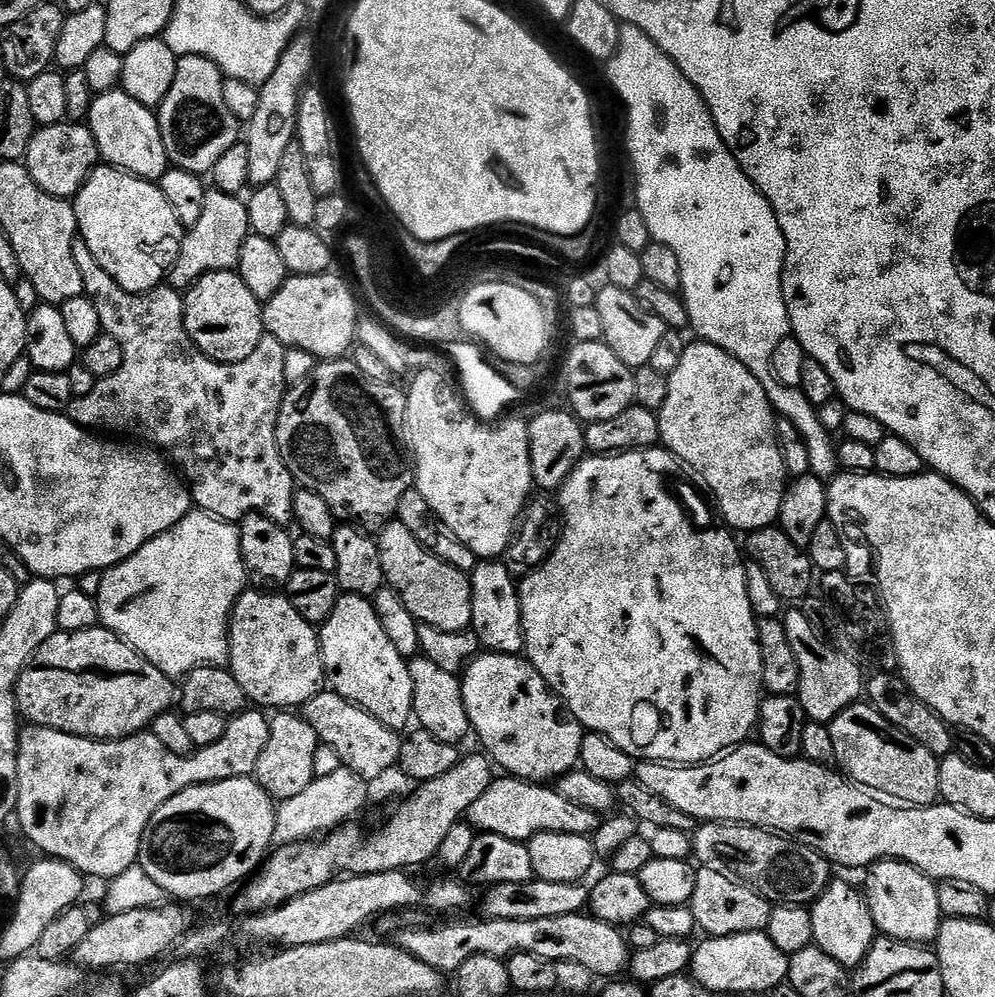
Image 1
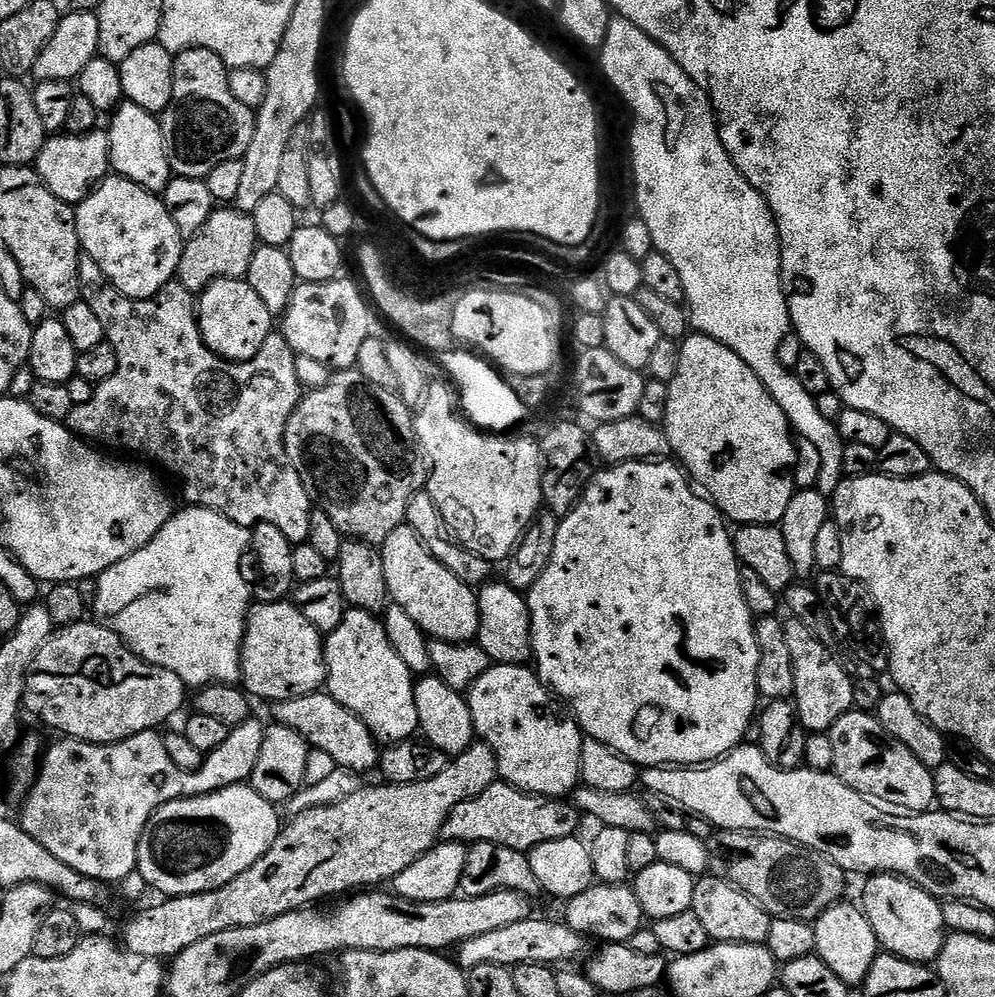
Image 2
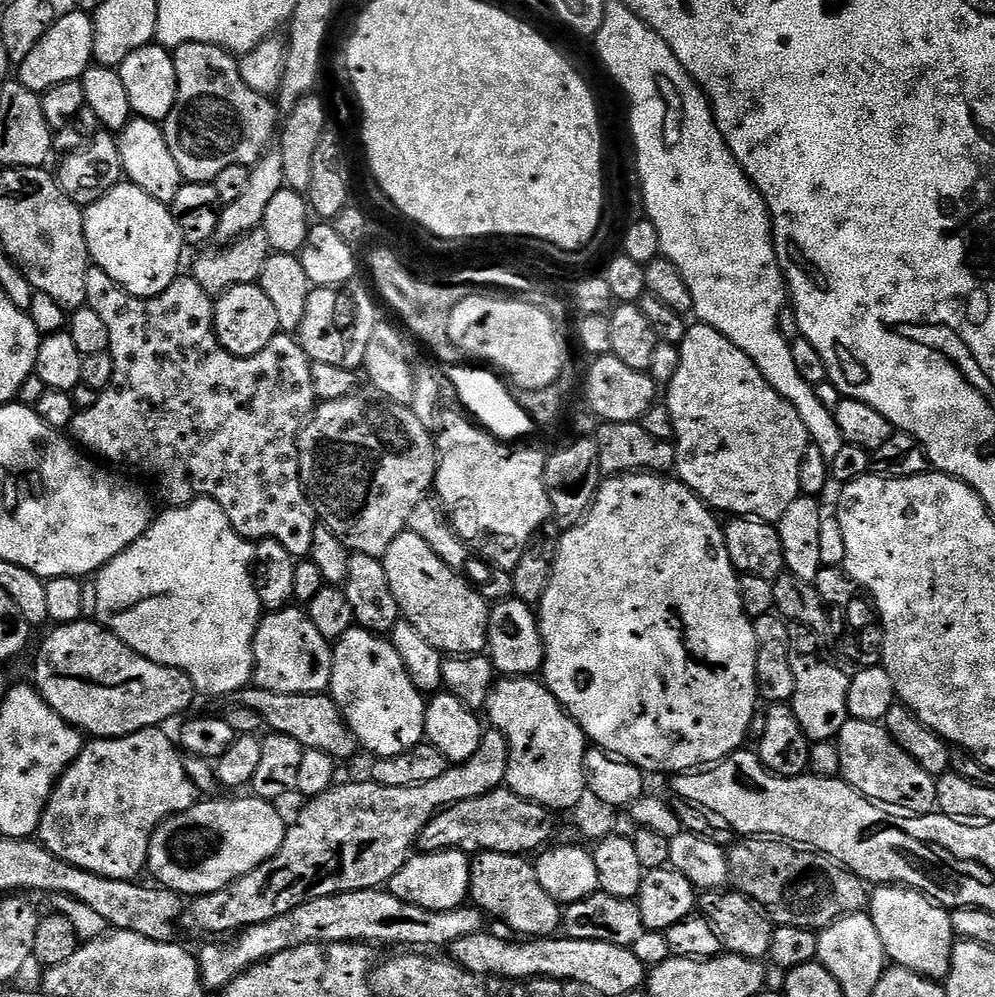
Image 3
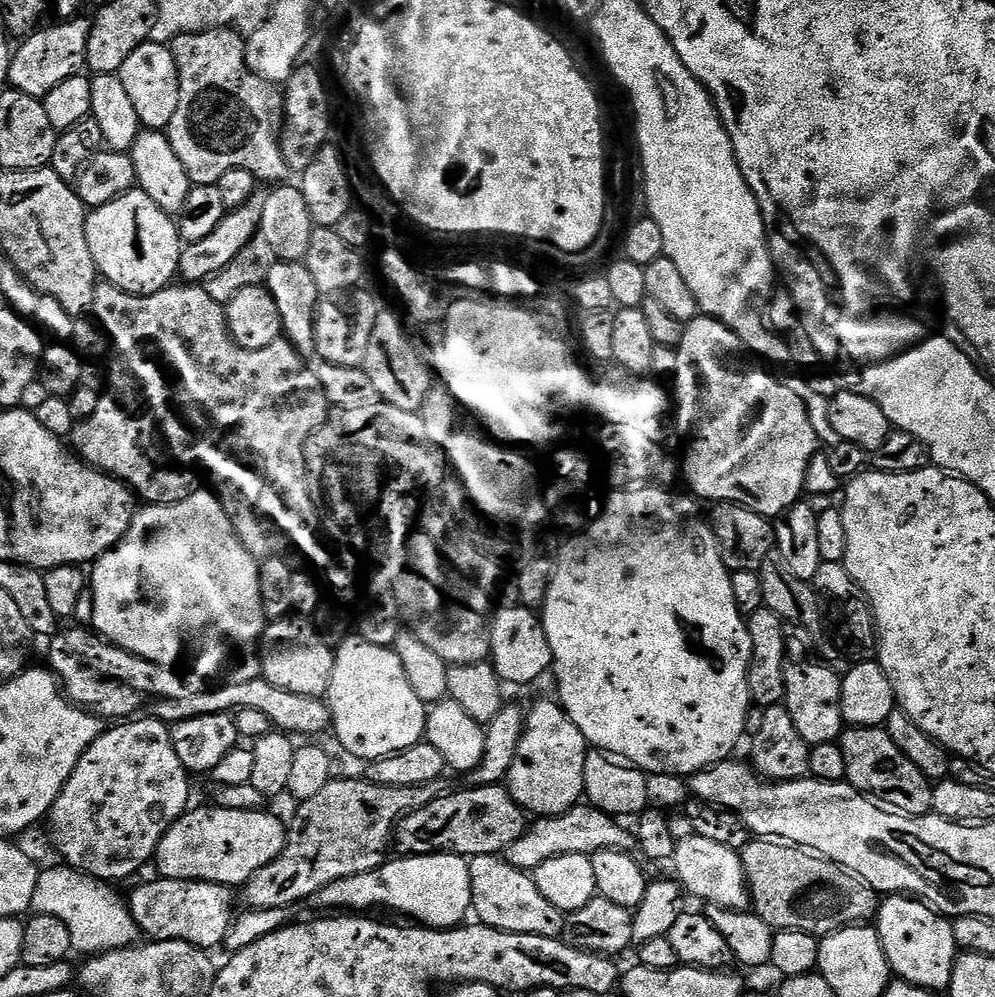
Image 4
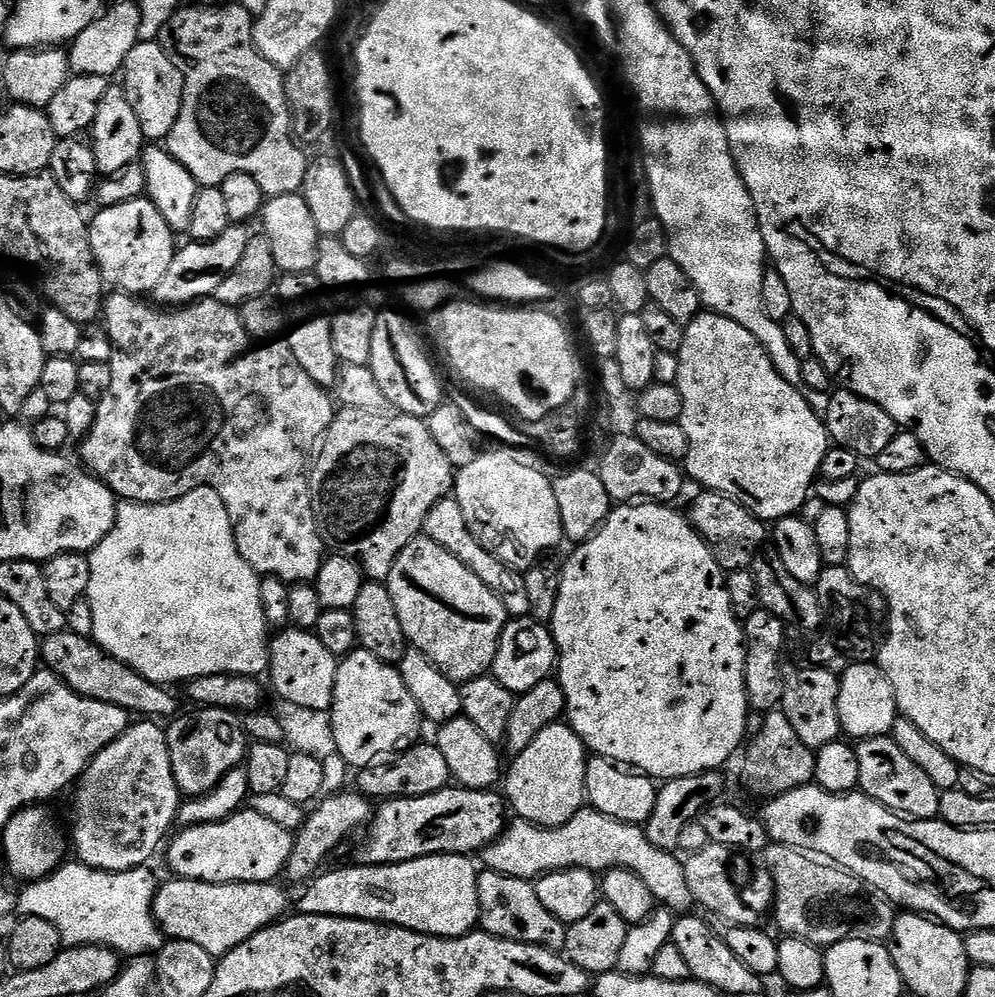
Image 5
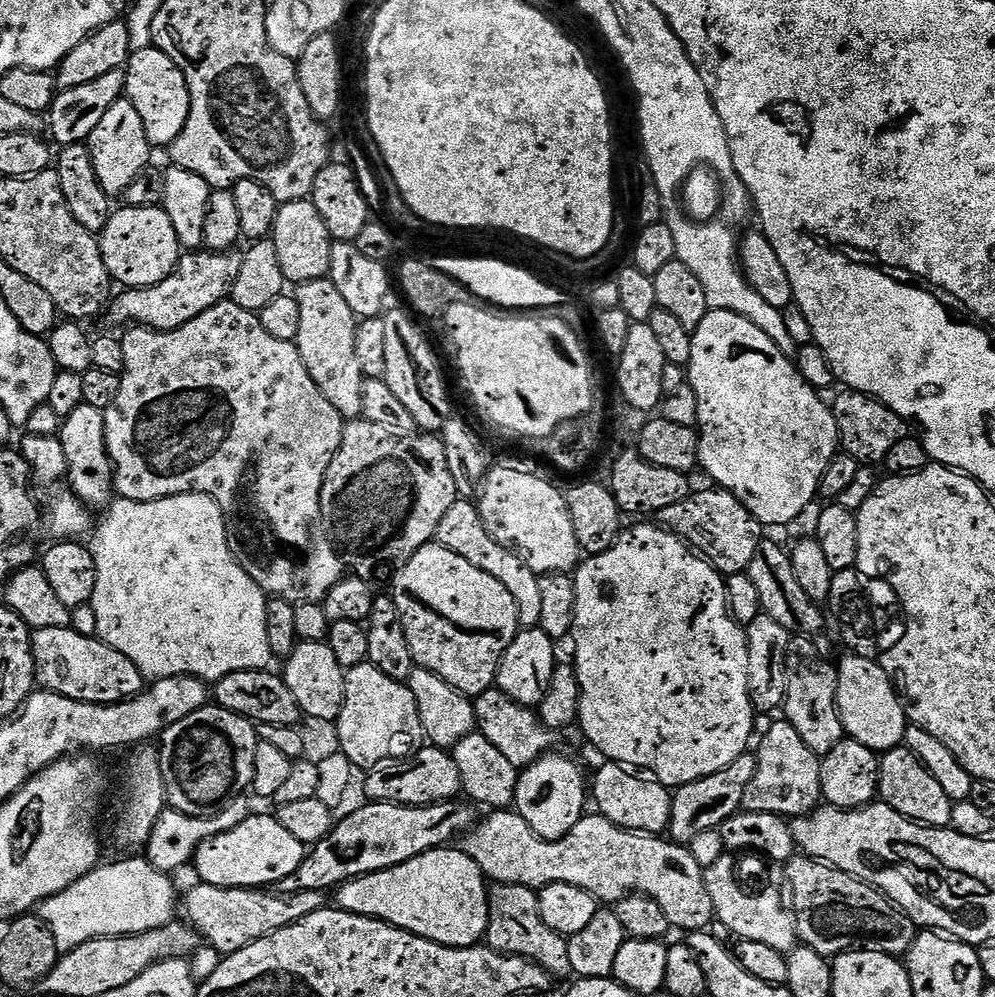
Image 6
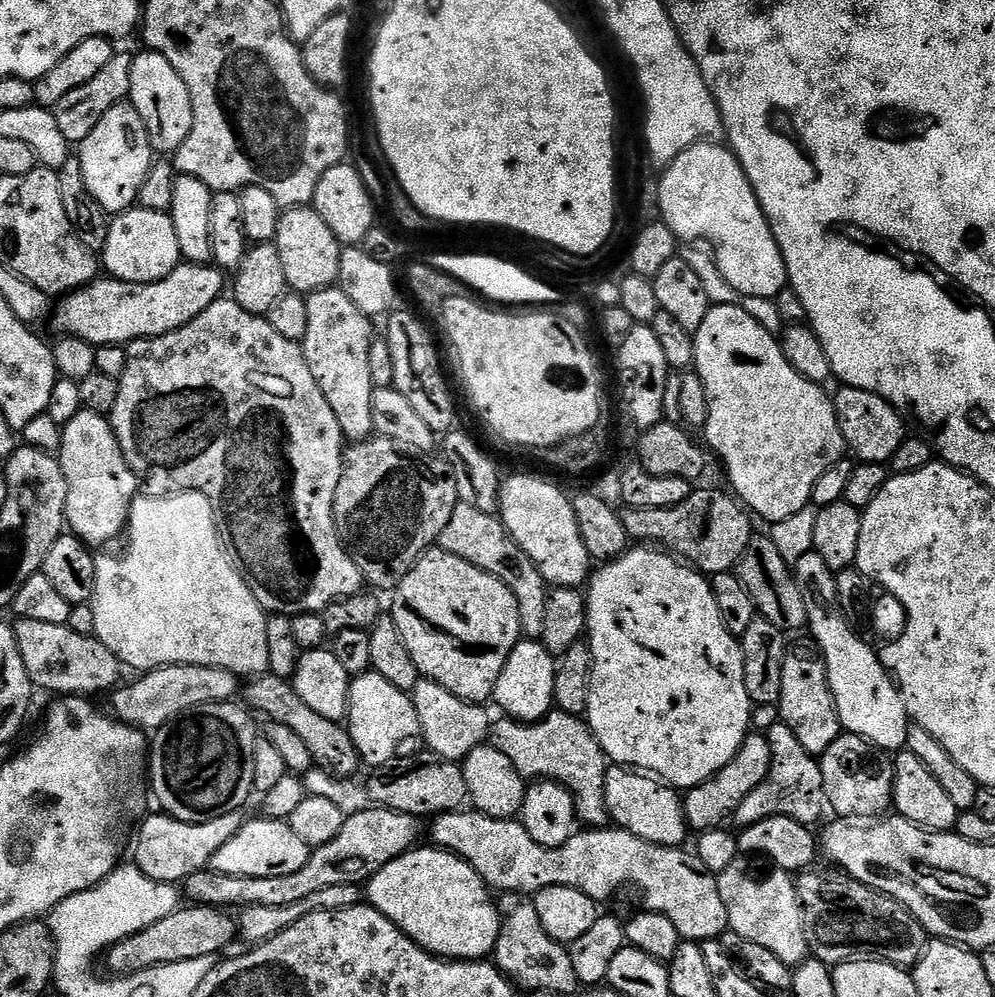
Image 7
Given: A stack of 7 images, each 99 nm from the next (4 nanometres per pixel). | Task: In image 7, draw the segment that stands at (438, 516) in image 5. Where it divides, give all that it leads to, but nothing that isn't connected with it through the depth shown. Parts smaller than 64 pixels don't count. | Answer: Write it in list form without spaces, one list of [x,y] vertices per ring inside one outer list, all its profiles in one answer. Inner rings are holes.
[[[471,502],[457,503],[454,514],[450,514],[450,522],[446,522],[446,530],[442,530],[438,544],[443,551],[486,570],[486,574],[502,581],[518,602],[521,633],[529,640],[540,640],[543,637],[549,585],[544,583],[530,554],[526,554],[526,550],[514,542],[499,515],[478,510]]]

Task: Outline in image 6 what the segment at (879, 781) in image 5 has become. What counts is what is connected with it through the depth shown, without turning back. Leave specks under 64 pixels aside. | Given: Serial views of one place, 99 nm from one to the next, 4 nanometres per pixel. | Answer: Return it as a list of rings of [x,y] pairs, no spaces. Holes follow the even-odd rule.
[[[908,747],[892,748],[889,752],[879,757],[880,769],[878,770],[878,796],[883,803],[890,805],[895,812],[902,814],[908,820],[914,820],[926,828],[946,828],[950,825],[953,800],[946,798],[941,784],[936,781],[914,758]]]

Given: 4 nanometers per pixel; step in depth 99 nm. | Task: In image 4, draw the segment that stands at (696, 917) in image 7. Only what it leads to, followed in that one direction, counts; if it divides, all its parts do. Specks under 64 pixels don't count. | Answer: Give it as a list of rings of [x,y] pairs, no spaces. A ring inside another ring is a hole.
[[[577,806],[560,816],[541,816],[533,819],[528,825],[522,838],[503,852],[505,860],[518,870],[526,873],[535,872],[542,862],[550,862],[550,858],[558,858],[562,854],[582,854],[591,856],[594,852],[601,852],[606,848],[628,850],[633,847],[634,836],[631,831],[623,828],[619,819],[599,812],[591,806]]]

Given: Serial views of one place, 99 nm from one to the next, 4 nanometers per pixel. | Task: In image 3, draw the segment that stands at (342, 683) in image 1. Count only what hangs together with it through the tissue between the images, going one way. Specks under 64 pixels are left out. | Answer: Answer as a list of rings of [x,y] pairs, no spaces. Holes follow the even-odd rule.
[[[353,626],[350,630],[346,630],[346,634],[342,634],[342,638],[335,641],[332,649],[332,683],[330,685],[330,695],[334,703],[340,707],[340,713],[348,723],[349,730],[354,734],[357,745],[359,745],[363,751],[365,748],[370,754],[369,757],[394,758],[398,754],[406,754],[406,750],[418,746],[424,740],[424,709],[426,707],[426,696],[425,693],[416,689],[414,682],[410,682],[410,674],[406,674],[406,666],[402,666],[402,658],[398,658],[398,650],[394,650],[391,639],[378,636],[374,632],[367,632],[366,629],[359,626]]]

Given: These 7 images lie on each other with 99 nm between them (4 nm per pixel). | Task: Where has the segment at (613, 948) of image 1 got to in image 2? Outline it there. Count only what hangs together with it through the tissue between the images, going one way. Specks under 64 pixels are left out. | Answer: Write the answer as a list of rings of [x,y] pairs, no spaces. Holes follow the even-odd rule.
[[[533,918],[514,926],[505,926],[502,930],[494,930],[490,934],[481,934],[478,938],[470,938],[468,942],[458,945],[454,959],[465,970],[487,964],[514,969],[520,964],[560,966],[565,962],[576,962],[584,952],[585,937],[572,930],[568,924],[556,920]]]

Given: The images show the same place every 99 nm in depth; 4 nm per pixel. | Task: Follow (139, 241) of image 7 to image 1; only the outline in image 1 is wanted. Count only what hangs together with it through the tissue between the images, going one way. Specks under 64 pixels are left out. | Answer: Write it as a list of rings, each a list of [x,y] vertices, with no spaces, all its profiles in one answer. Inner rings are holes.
[[[97,166],[88,176],[87,182],[80,187],[79,194],[74,197],[74,207],[76,209],[76,226],[79,239],[84,240],[86,246],[90,246],[90,254],[94,254],[98,266],[102,266],[102,270],[106,270],[106,274],[110,274],[110,278],[114,278],[114,282],[118,282],[118,286],[122,286],[122,290],[127,292],[148,292],[152,288],[161,287],[167,281],[168,273],[172,271],[174,262],[180,253],[186,229],[178,222],[178,218],[174,218],[174,210],[170,210],[170,202],[166,202],[166,194],[162,194],[159,183],[143,180],[141,176],[132,176],[129,172],[121,170],[121,168]]]

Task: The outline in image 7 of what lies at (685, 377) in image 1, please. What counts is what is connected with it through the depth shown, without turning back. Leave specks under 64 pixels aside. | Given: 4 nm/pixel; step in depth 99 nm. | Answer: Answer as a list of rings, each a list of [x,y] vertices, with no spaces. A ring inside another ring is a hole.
[[[736,303],[713,306],[694,335],[694,370],[702,378],[708,395],[708,421],[702,430],[702,440],[724,463],[724,472],[732,483],[731,491],[749,513],[769,520],[772,526],[809,507],[814,482],[818,482],[828,467],[837,464],[846,452],[833,397],[827,396],[821,385],[802,378],[802,374],[786,362],[781,341]]]

